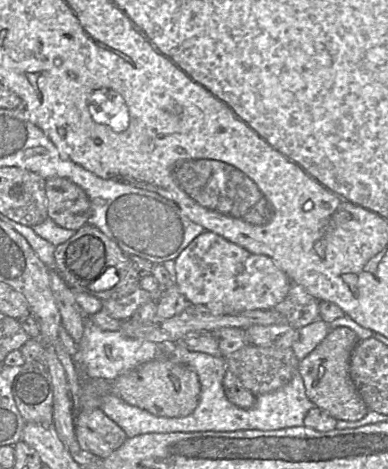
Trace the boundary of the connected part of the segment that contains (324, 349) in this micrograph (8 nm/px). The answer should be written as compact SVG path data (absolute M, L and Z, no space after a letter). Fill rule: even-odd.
M346 326L331 328L319 345L298 364L308 398L336 420L358 421L370 410L350 377L350 357L358 342L352 329Z

